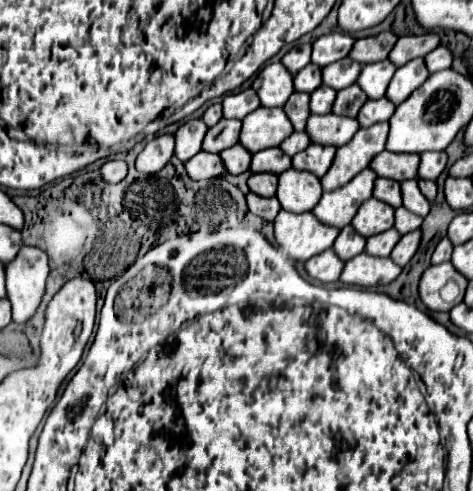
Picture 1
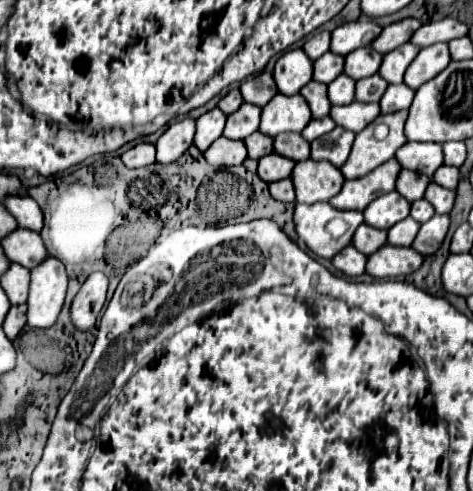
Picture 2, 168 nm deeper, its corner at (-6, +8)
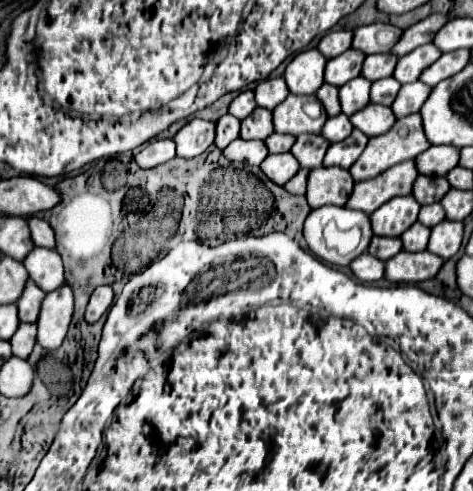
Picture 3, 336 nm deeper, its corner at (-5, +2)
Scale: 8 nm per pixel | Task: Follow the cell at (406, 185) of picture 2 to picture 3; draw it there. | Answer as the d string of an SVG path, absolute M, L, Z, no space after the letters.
M419 176L413 186L413 196L419 204L433 204L433 202L439 202L449 190L451 190L451 184L445 178Z

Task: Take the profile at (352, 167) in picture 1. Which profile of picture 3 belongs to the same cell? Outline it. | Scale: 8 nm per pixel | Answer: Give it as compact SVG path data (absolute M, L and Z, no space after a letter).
M411 114L411 116L405 116L405 118L399 118L389 132L385 132L381 136L373 136L369 140L369 146L365 148L365 152L361 154L361 158L349 168L349 172L355 178L355 182L369 180L369 178L379 176L381 172L385 172L387 168L391 168L391 166L395 166L399 162L417 158L429 146L431 146L431 142L425 138L425 134L421 130L421 116L419 114Z

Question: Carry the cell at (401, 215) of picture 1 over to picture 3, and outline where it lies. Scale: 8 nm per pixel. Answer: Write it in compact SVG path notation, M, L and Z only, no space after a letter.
M431 204L431 206L423 206L419 212L419 222L433 228L435 224L439 224L445 218L445 210L441 204Z

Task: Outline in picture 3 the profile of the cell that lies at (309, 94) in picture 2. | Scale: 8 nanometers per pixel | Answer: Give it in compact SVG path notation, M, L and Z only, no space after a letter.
M323 84L317 92L317 98L323 102L329 116L341 114L341 102L339 102L339 88L331 84Z

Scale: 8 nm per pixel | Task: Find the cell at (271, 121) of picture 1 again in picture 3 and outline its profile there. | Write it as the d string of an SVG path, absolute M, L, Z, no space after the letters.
M289 94L275 110L273 110L273 124L275 132L279 134L319 134L321 126L327 122L327 116L323 114L321 118L309 118L303 112L303 102L305 96L293 96Z

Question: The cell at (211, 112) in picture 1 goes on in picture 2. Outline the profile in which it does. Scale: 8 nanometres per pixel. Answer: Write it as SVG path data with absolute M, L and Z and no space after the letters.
M232 88L232 90L218 102L218 108L220 108L222 112L226 112L226 116L228 116L228 114L236 112L236 110L240 108L240 104L242 104L240 90L238 90L238 88Z

